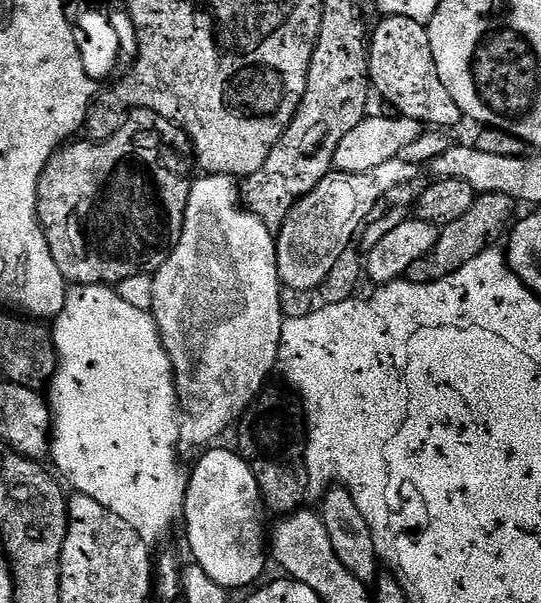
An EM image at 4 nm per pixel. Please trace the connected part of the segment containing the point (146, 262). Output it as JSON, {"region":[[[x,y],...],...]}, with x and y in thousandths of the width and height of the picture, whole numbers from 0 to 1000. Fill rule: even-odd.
{"region":[[[227,211],[211,222],[201,232],[181,232],[177,235],[157,229],[152,231],[152,239],[135,239],[142,235],[128,235],[118,242],[105,247],[105,254],[92,262],[79,289],[76,290],[76,302],[72,305],[72,315],[68,317],[68,358],[76,363],[76,376],[83,381],[83,393],[91,401],[91,411],[96,415],[98,425],[104,428],[105,439],[109,441],[116,456],[120,456],[122,466],[133,468],[135,471],[200,471],[203,474],[222,473],[224,466],[242,461],[250,454],[259,451],[275,454],[285,448],[301,443],[309,434],[309,428],[320,418],[322,408],[331,401],[331,395],[338,388],[338,368],[342,367],[342,357],[346,355],[346,332],[338,332],[335,325],[320,325],[316,312],[323,305],[327,312],[327,299],[316,302],[316,297],[303,299],[298,302],[298,318],[301,318],[301,332],[272,332],[272,322],[261,322],[250,305],[250,295],[261,292],[279,292],[292,289],[287,279],[279,279],[275,270],[287,265],[311,265],[311,262],[294,262],[294,242],[283,244],[283,262],[272,262],[277,252],[250,262],[250,255],[242,262],[235,262],[235,255],[224,262],[224,249],[227,249],[227,224],[237,219],[233,211]]]}

